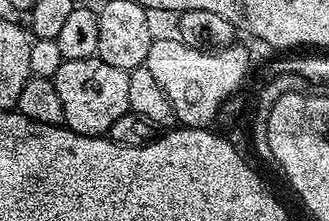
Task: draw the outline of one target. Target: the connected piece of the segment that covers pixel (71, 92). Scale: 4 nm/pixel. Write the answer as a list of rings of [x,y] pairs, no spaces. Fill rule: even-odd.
[[[95,55],[64,60],[51,80],[58,90],[64,115],[63,127],[83,136],[104,136],[117,118],[130,111],[130,78],[126,70],[110,66]]]

